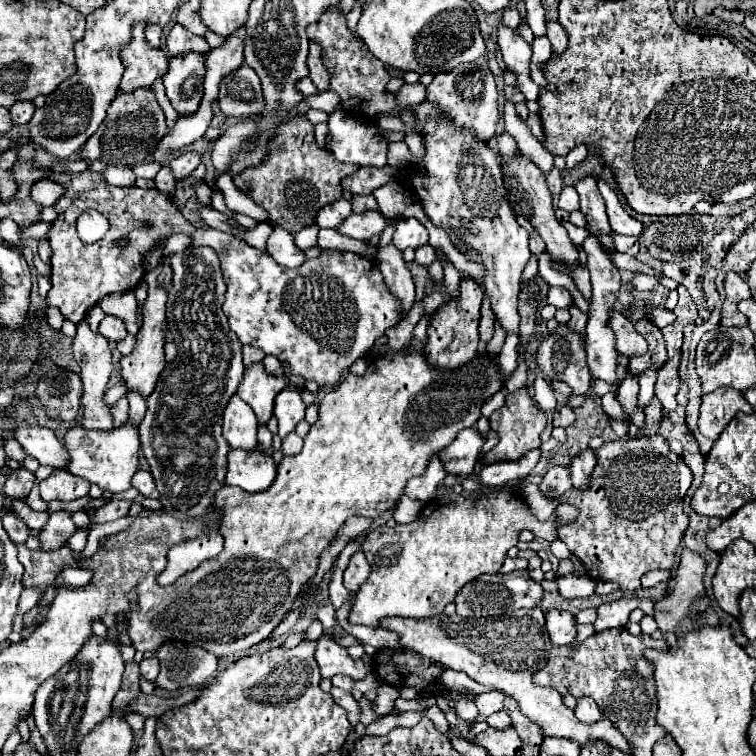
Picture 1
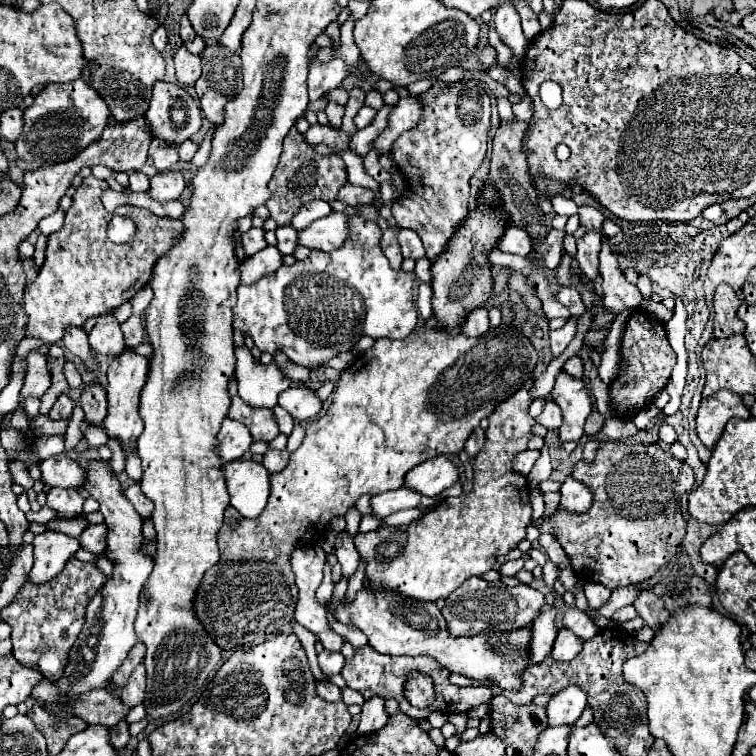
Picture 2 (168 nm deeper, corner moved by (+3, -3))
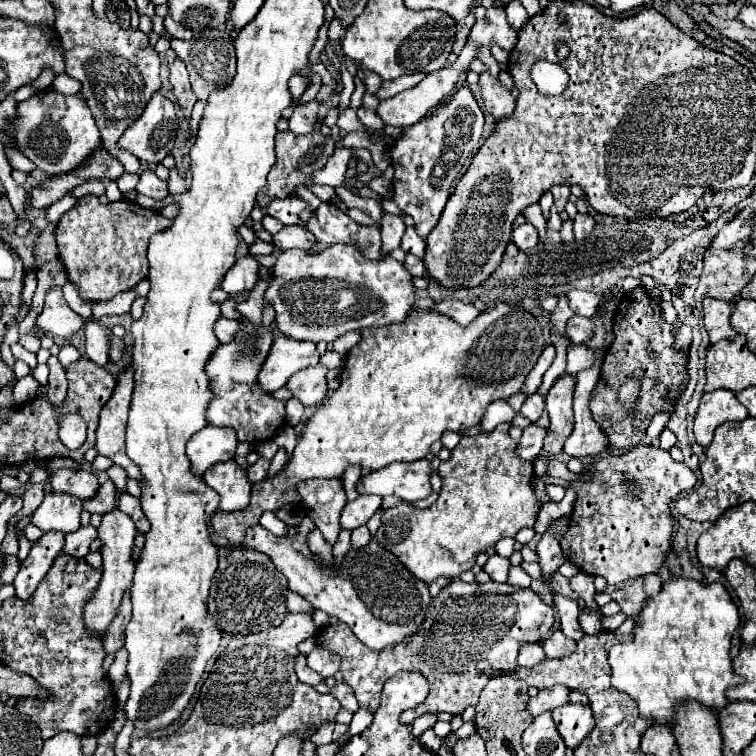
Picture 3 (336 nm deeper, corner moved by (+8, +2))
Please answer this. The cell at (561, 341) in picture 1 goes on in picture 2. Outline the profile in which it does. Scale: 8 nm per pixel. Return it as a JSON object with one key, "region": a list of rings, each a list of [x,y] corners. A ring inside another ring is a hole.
{"region":[[[561,371],[557,375],[551,397],[561,407],[561,415],[563,415],[563,425],[559,429],[561,443],[579,441],[583,437],[585,419],[591,413],[589,389],[581,379],[575,379]]]}

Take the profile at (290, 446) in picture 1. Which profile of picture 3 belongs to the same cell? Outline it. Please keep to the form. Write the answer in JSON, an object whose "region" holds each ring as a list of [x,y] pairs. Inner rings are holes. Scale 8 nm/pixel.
{"region":[[[258,458],[258,462],[256,462],[254,466],[248,468],[248,480],[250,480],[250,482],[258,482],[258,480],[262,480],[262,478],[266,476],[268,468],[270,468],[270,460],[266,460],[266,458]]]}

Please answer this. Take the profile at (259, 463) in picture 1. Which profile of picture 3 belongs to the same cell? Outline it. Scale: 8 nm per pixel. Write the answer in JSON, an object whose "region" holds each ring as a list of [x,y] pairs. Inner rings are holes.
{"region":[[[236,460],[218,462],[204,472],[204,480],[210,488],[220,494],[220,508],[234,512],[244,510],[250,504],[250,480],[246,468],[238,466]]]}

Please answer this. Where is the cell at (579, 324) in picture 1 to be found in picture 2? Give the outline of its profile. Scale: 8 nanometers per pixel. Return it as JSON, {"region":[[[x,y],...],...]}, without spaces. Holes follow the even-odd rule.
{"region":[[[571,317],[561,329],[551,331],[551,357],[559,357],[565,351],[565,347],[575,337],[575,327],[577,327],[577,317]]]}

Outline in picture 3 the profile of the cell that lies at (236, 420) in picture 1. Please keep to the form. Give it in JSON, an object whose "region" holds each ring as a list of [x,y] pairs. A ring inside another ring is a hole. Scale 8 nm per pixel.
{"region":[[[206,426],[196,432],[186,446],[186,454],[192,462],[194,474],[204,474],[216,462],[224,462],[234,458],[238,446],[236,430],[234,428],[218,428]]]}

